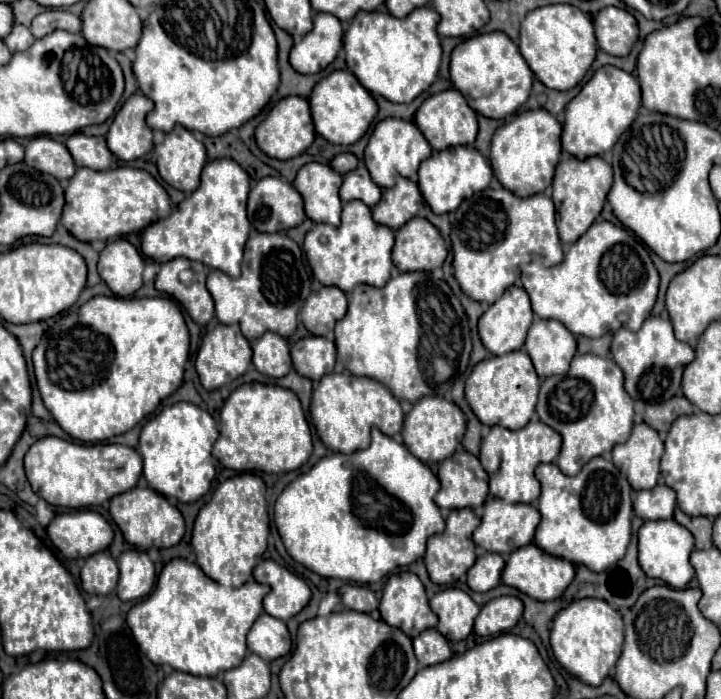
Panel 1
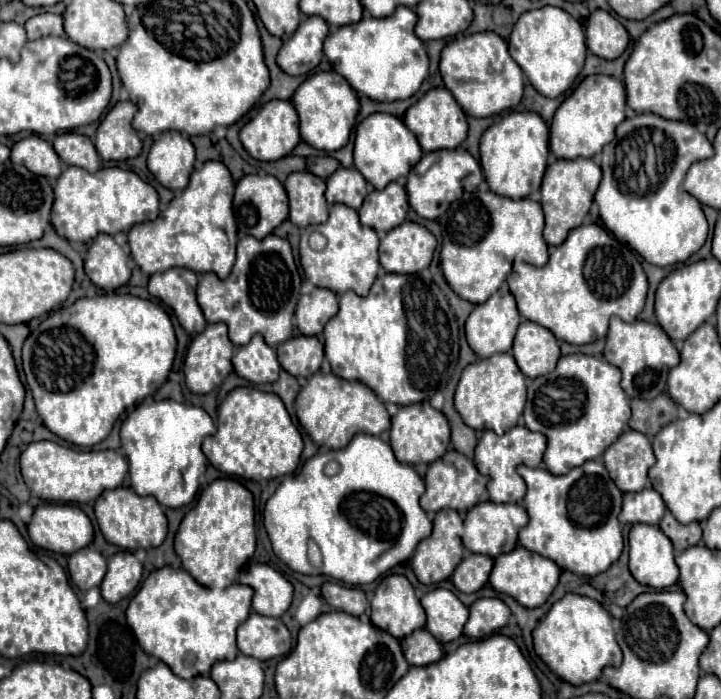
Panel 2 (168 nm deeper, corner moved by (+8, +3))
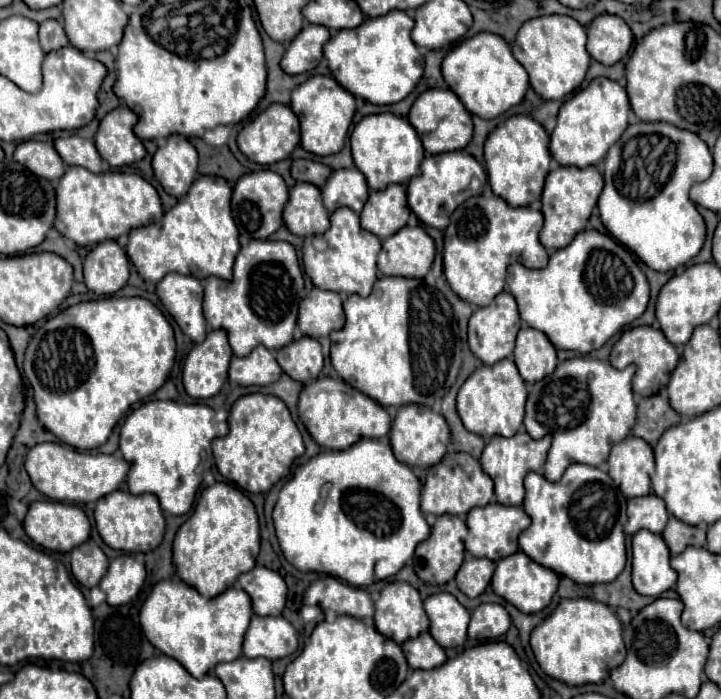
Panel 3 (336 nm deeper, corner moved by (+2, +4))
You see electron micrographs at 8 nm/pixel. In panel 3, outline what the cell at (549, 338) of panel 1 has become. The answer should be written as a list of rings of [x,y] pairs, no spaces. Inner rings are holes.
[[[522,326],[516,338],[516,360],[514,360],[524,382],[540,382],[540,378],[552,374],[558,364],[556,350],[544,332],[530,326]]]

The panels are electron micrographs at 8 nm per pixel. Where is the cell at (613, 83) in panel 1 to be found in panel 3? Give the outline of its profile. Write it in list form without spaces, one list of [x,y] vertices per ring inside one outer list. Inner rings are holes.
[[[594,78],[588,88],[576,92],[570,100],[566,100],[558,112],[556,128],[550,136],[550,152],[552,158],[560,166],[594,166],[598,164],[608,148],[620,140],[620,134],[628,126],[630,102],[626,90],[608,78]]]

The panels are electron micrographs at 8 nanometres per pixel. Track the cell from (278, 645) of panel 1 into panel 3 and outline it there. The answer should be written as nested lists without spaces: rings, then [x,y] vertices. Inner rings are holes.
[[[252,616],[244,636],[246,658],[278,660],[298,650],[298,636],[284,616]]]

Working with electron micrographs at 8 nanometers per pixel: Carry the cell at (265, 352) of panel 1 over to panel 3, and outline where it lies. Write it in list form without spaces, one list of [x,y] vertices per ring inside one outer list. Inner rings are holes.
[[[256,346],[248,356],[234,356],[228,370],[228,380],[238,386],[266,386],[280,378],[282,370],[264,346]]]

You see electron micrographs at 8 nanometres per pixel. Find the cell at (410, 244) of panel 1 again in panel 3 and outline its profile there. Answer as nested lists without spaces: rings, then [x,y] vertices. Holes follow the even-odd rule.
[[[404,226],[382,242],[378,270],[384,276],[424,278],[432,266],[434,252],[434,240],[420,226]]]

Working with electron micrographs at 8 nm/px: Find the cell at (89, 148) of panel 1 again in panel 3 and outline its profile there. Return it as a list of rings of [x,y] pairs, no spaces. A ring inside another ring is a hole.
[[[66,136],[54,142],[56,152],[68,166],[82,166],[90,172],[102,172],[102,158],[92,140],[80,136]]]

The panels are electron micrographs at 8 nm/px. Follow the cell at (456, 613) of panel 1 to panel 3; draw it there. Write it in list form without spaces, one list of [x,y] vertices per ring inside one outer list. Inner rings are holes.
[[[440,592],[426,598],[424,610],[430,618],[430,634],[440,646],[456,648],[466,642],[470,614],[452,594]]]

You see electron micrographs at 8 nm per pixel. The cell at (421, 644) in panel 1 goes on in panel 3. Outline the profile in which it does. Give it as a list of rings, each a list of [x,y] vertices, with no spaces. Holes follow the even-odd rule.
[[[428,632],[420,634],[418,638],[412,638],[412,640],[404,642],[402,650],[404,650],[404,656],[406,656],[410,668],[428,670],[428,668],[442,666],[446,662],[444,650],[436,644],[436,640]]]

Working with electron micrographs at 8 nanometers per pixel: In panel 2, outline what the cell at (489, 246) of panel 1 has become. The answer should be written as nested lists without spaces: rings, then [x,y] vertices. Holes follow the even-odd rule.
[[[478,191],[476,197],[474,197],[474,193],[464,195],[460,201],[450,205],[450,211],[446,211],[446,215],[440,219],[440,225],[442,225],[440,265],[442,265],[444,277],[458,297],[462,297],[474,305],[484,303],[494,291],[500,289],[500,285],[506,281],[512,259],[522,257],[524,261],[528,261],[536,267],[542,267],[548,261],[548,245],[544,243],[544,237],[542,237],[544,213],[542,213],[540,203],[532,201],[528,197],[514,201],[514,199],[498,197],[492,191]]]

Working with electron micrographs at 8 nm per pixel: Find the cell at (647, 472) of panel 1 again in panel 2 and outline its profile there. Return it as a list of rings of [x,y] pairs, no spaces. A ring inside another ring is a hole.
[[[624,431],[606,451],[604,463],[620,491],[642,491],[648,483],[648,469],[656,463],[650,439],[640,431]]]

